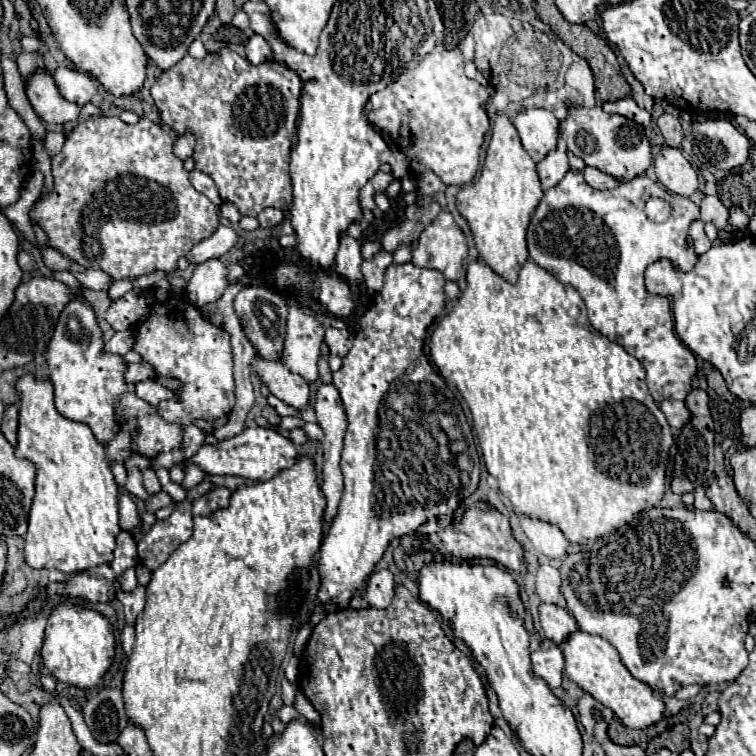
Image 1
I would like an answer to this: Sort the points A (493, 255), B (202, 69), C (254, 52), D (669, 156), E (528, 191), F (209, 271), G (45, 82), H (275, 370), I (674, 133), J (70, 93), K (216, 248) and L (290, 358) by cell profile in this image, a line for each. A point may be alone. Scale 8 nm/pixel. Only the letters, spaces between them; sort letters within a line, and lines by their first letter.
A E
B
C
D
F
G
H
I
J
K
L

